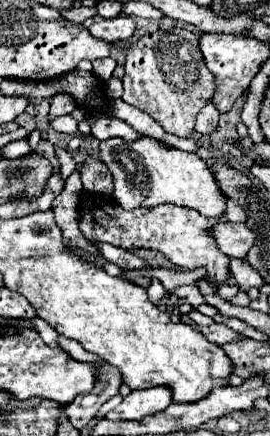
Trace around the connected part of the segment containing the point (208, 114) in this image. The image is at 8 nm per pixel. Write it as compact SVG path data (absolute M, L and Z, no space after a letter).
M208 101L208 105L204 105L204 109L196 115L196 131L198 133L204 133L204 135L210 135L216 125L218 125L218 109L212 101Z

